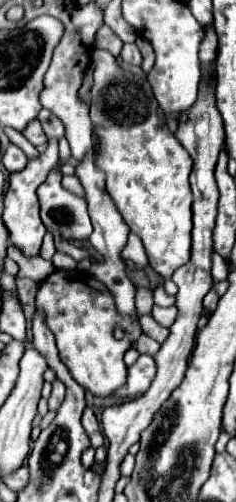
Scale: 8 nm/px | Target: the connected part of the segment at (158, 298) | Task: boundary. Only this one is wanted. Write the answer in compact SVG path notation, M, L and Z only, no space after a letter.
M159 282L158 286L153 290L154 303L160 307L169 307L175 305L176 297L168 295L164 290L163 282Z

